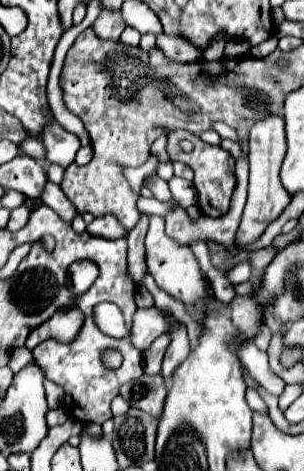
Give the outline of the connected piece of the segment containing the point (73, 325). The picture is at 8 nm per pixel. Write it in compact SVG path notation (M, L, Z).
M50 320L50 322L44 322L40 328L32 330L28 340L26 340L26 348L28 350L34 350L40 342L48 340L48 338L56 338L60 342L66 342L66 340L74 340L76 332L80 332L80 324L84 320Z

